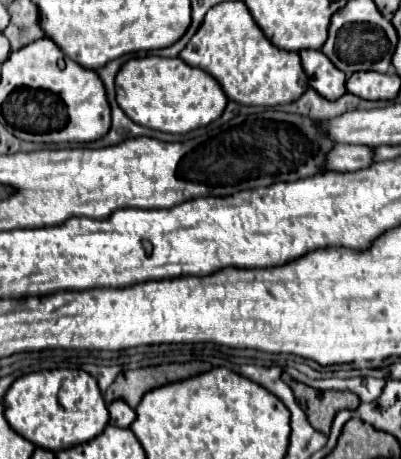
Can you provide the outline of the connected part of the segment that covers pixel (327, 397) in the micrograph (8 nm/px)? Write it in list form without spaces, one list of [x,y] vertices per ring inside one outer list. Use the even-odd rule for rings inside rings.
[[[296,380],[292,382],[292,390],[298,394],[300,404],[304,404],[302,408],[306,412],[310,424],[326,436],[330,434],[332,418],[340,410],[356,410],[360,406],[360,398],[354,392],[340,392],[340,394],[336,394],[336,390],[318,392]]]

